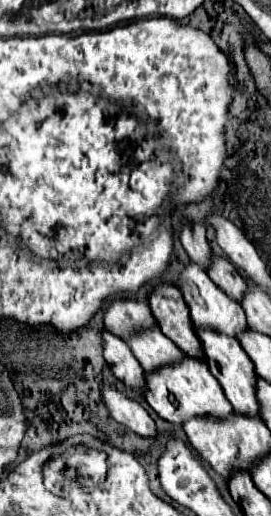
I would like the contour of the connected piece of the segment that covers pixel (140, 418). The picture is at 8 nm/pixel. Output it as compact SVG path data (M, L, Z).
M104 387L102 399L104 399L110 415L118 423L126 425L132 433L146 437L146 439L158 437L158 429L156 429L154 421L150 419L150 415L146 413L146 409L140 403L136 403L134 399L126 397L126 393L118 391L116 387Z

